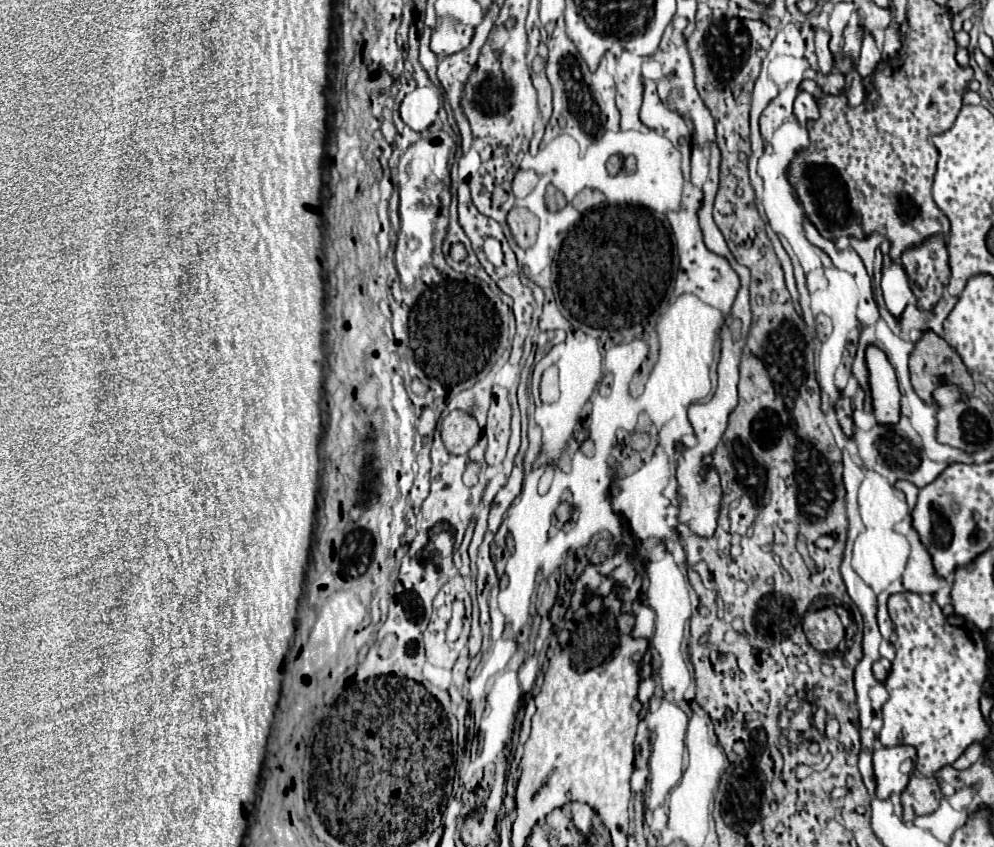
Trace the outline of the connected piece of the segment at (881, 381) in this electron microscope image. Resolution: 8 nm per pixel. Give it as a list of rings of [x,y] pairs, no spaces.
[[[878,346],[866,348],[868,384],[872,396],[872,414],[878,424],[898,424],[900,420],[900,390],[894,366]]]

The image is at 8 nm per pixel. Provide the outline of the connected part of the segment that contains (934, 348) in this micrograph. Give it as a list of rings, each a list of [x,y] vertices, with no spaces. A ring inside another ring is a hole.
[[[926,332],[922,336],[922,340],[916,344],[912,356],[910,356],[910,378],[912,378],[912,386],[916,390],[916,394],[926,402],[926,404],[932,404],[936,406],[934,398],[932,398],[932,392],[940,386],[940,384],[950,384],[952,378],[956,378],[954,382],[958,382],[960,390],[964,396],[970,396],[972,390],[974,390],[974,384],[972,384],[972,378],[970,374],[966,372],[964,364],[960,362],[960,358],[956,356],[950,356],[950,354],[956,354],[948,344],[946,340],[942,340],[940,336],[936,336],[934,332]],[[958,374],[958,376],[956,376]]]

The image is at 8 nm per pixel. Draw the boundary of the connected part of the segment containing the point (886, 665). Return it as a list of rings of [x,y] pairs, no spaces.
[[[880,658],[876,664],[874,664],[874,676],[876,676],[876,680],[878,682],[886,682],[886,678],[888,678],[888,674],[890,674],[890,668],[892,668],[892,664],[886,660],[886,658]]]

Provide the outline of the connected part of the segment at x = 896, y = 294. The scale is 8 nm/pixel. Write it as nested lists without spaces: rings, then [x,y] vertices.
[[[884,256],[884,270],[882,270],[882,292],[886,300],[886,308],[894,318],[900,318],[910,300],[914,298],[906,272],[900,264],[894,264],[890,256]]]

